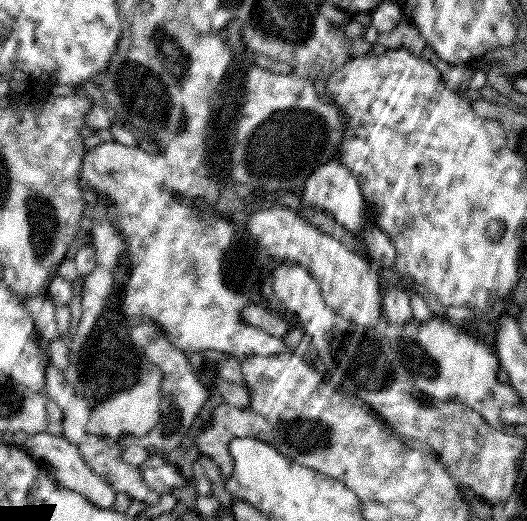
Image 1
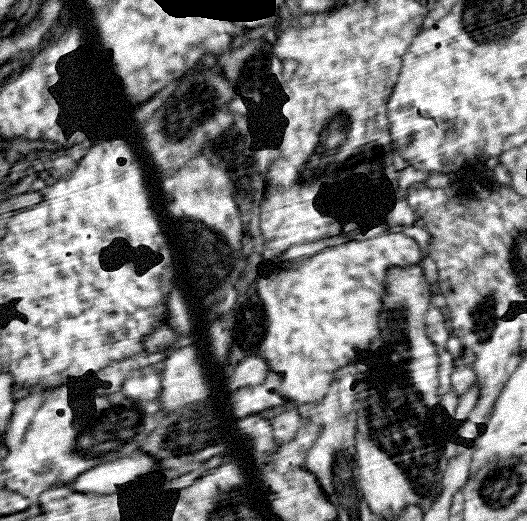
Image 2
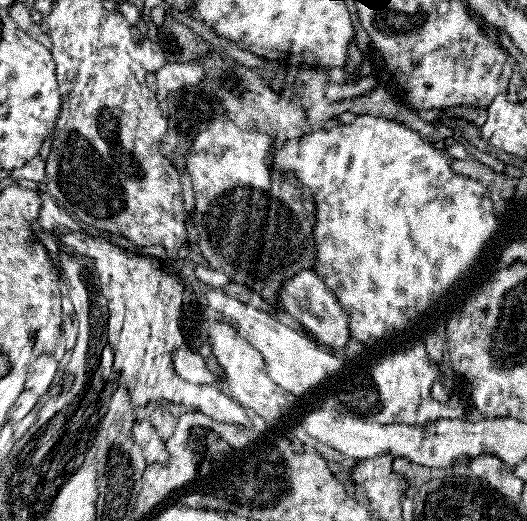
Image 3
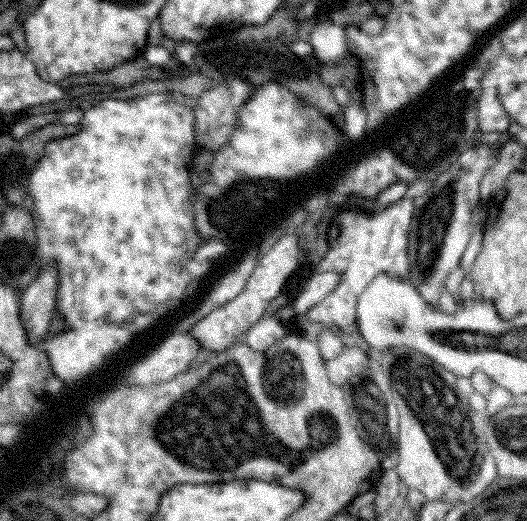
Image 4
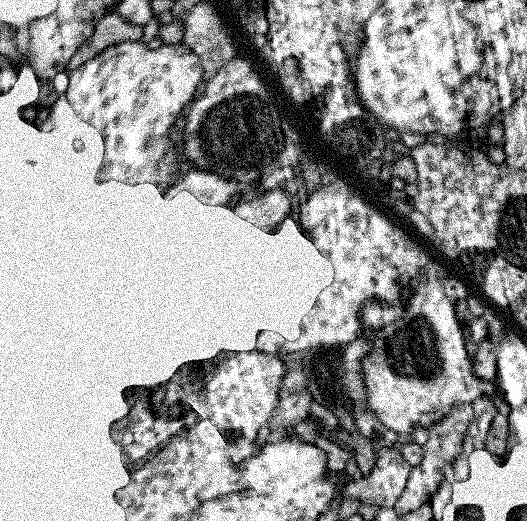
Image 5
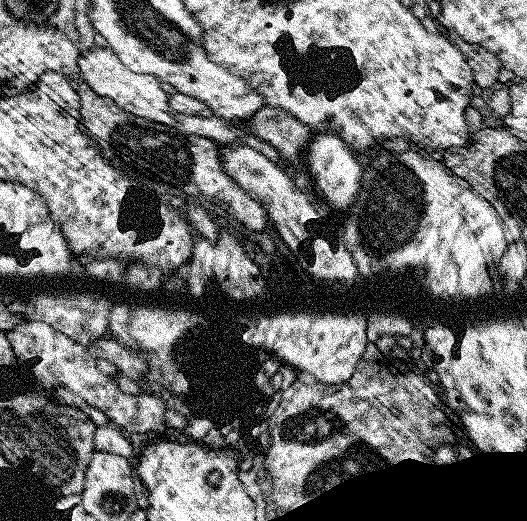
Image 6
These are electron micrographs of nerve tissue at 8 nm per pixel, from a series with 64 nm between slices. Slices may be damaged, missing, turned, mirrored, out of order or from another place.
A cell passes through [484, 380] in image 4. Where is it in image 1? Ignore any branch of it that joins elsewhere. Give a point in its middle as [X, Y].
[60, 292]

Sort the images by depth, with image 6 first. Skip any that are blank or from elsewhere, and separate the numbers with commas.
6, 5, 1, 2, 3, 4

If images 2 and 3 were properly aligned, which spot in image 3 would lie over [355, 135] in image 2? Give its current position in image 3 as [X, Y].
[89, 131]

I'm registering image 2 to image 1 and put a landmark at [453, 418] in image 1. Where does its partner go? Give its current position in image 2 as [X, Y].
[73, 496]

